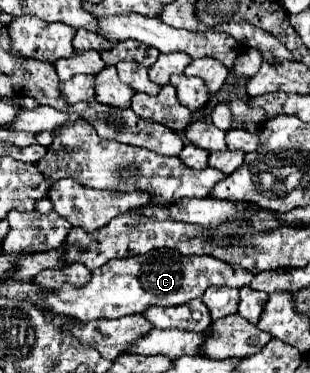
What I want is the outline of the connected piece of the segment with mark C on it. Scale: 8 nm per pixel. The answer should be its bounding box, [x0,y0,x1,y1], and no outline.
[44,249,254,321]

